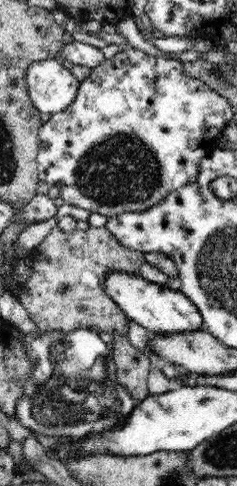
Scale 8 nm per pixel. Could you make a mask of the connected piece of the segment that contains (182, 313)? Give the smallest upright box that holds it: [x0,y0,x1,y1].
[106,273,204,336]

